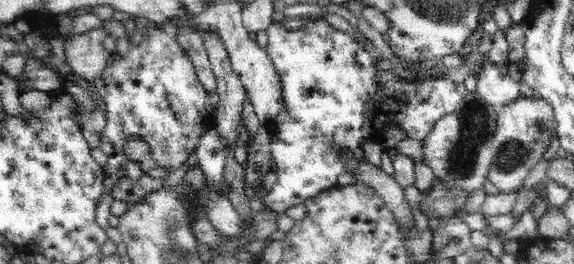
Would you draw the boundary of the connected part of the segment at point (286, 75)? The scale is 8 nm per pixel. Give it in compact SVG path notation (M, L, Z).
M275 19L266 33L265 50L279 77L283 107L270 127L270 151L275 159L277 179L272 190L262 197L265 207L272 212L286 212L336 186L338 177L347 169L343 152L349 149L354 158L365 159L360 146L362 141L373 140L374 133L380 135L388 125L399 125L412 139L424 139L436 121L452 113L468 93L463 83L454 83L450 79L415 80L412 74L396 76L391 70L378 69L376 60L362 45L326 20L316 19L293 31L284 28L282 21Z

